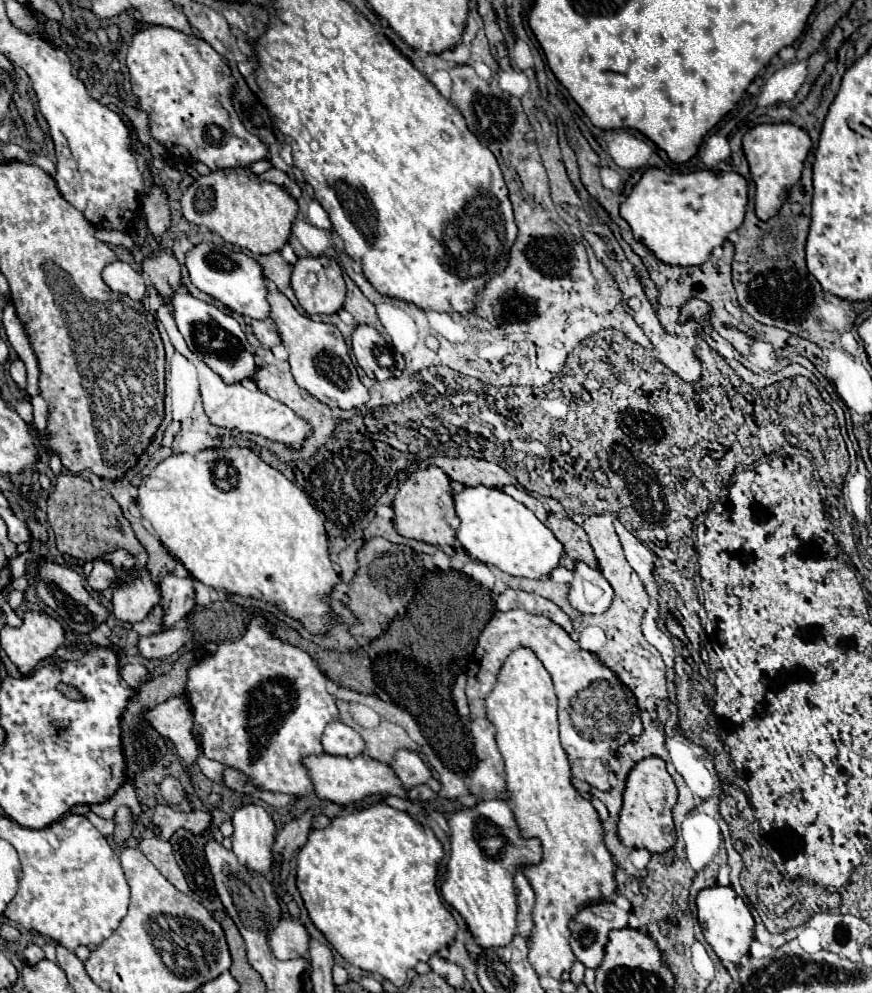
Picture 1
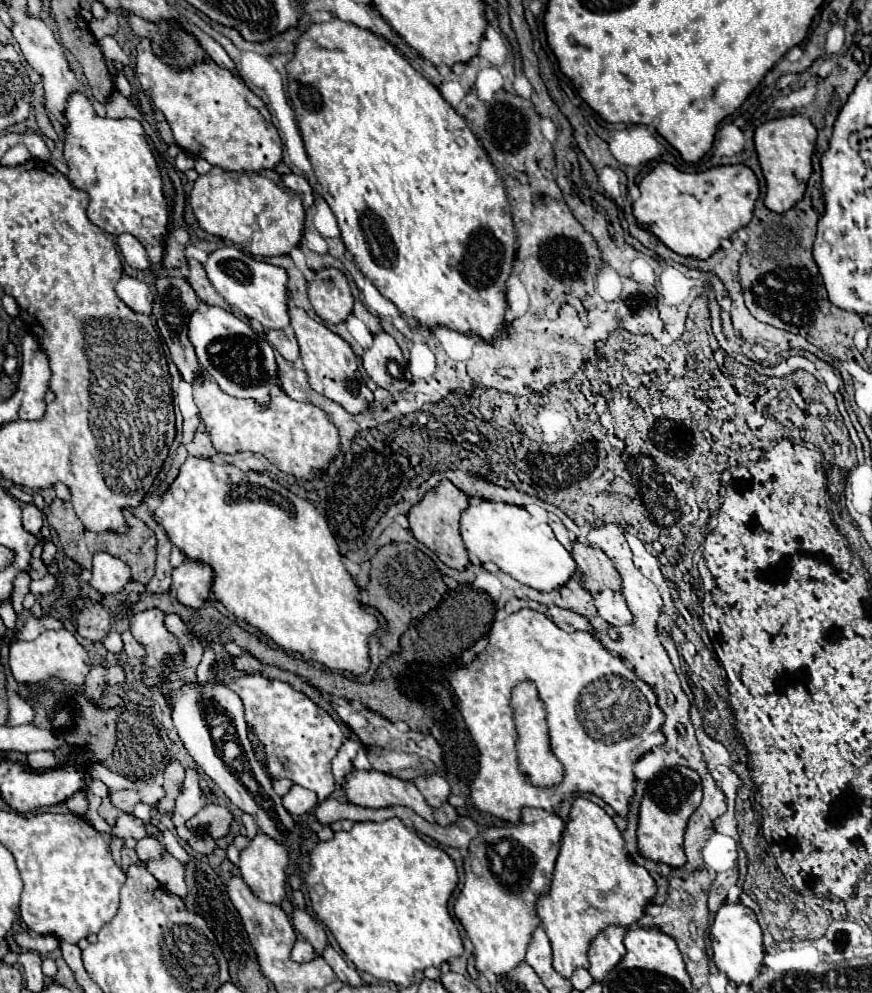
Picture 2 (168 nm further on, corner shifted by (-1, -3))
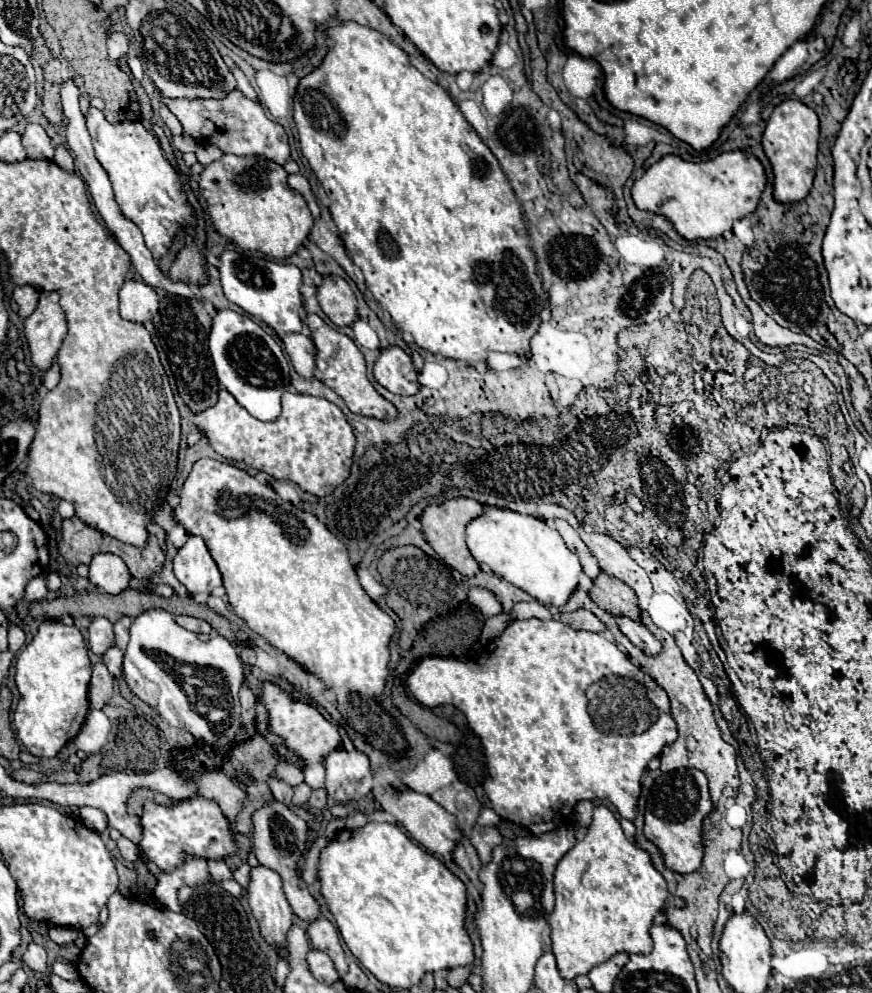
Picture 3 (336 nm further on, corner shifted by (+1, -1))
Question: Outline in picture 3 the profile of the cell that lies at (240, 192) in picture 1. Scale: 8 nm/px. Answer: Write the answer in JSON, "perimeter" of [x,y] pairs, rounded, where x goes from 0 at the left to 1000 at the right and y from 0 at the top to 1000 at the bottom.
{"perimeter":[[[257,155],[234,169],[229,191],[241,205],[248,232],[278,252],[300,254],[312,260],[330,260],[349,246],[360,226],[351,201],[330,187],[330,173],[303,157]]]}

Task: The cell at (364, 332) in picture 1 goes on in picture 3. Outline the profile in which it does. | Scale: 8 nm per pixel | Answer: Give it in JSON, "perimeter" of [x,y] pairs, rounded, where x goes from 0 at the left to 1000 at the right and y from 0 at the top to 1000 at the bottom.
{"perimeter":[[[456,348],[440,350],[429,367],[431,383],[447,395],[472,399],[479,395],[479,375],[472,361]]]}

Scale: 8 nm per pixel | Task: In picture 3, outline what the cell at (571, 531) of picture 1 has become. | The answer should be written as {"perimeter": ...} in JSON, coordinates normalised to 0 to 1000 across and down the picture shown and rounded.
{"perimeter":[[[688,578],[681,584],[677,602],[702,620],[720,620],[725,624],[734,624],[734,612],[727,594],[700,578]]]}

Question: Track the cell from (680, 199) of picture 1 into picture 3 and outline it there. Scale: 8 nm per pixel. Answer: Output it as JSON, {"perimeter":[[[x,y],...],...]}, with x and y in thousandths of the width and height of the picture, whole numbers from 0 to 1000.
{"perimeter":[[[828,153],[821,161],[787,163],[780,157],[766,155],[748,165],[736,179],[725,187],[725,199],[734,211],[745,211],[768,220],[773,230],[787,242],[814,242],[839,232],[844,220],[862,216],[878,189],[874,163],[858,153]]]}

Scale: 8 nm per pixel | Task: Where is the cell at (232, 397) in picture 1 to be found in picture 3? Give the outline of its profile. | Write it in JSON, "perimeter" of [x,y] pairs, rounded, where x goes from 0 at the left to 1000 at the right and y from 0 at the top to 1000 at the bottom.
{"perimeter":[[[255,391],[248,409],[220,419],[220,423],[234,435],[248,457],[280,465],[317,483],[333,483],[353,497],[376,499],[401,479],[408,439],[392,413],[372,401],[328,393],[321,421],[317,425],[300,425],[289,421],[284,413]]]}

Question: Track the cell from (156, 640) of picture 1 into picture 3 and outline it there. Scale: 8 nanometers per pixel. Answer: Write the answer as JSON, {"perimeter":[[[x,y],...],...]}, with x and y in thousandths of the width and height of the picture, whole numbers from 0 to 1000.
{"perimeter":[[[140,620],[133,628],[131,628],[131,638],[133,638],[133,651],[135,653],[144,653],[147,649],[147,634],[149,634],[149,628],[151,628],[151,622],[147,620]]]}

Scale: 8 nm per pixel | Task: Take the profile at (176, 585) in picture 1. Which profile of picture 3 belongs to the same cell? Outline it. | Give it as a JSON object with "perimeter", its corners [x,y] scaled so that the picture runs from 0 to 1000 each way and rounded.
{"perimeter":[[[218,540],[204,554],[200,578],[220,598],[241,598],[245,592],[255,590],[255,578],[229,540]]]}

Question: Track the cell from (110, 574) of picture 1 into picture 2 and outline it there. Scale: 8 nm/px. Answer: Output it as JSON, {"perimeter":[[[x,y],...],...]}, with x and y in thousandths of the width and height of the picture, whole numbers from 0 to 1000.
{"perimeter":[[[112,556],[108,560],[103,590],[110,592],[115,598],[133,598],[144,590],[147,584],[149,584],[149,572],[140,564],[122,556]]]}

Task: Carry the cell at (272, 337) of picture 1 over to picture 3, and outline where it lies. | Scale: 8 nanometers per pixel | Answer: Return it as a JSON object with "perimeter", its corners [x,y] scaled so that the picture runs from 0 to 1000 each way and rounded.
{"perimeter":[[[330,336],[323,340],[323,344],[339,375],[346,381],[360,381],[362,379],[362,367],[360,367],[362,350],[360,350],[358,340],[351,336]]]}

